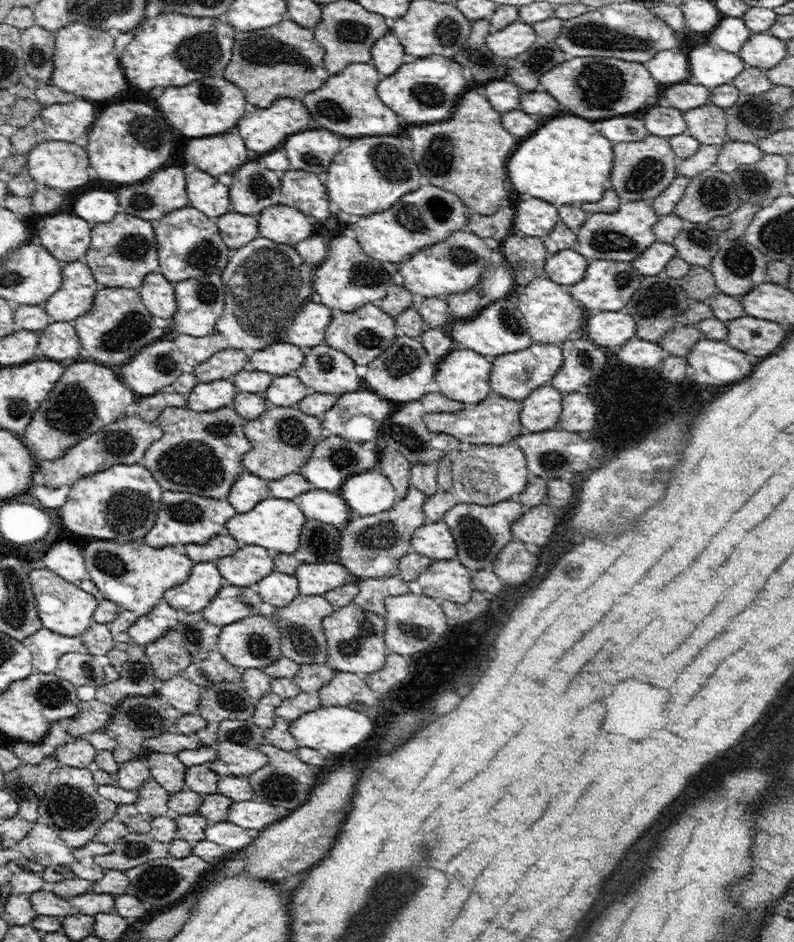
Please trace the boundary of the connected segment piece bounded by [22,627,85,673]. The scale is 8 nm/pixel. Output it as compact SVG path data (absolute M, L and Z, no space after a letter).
M44 627L26 637L22 644L31 652L34 671L43 673L54 672L63 654L85 651L79 637L62 636Z

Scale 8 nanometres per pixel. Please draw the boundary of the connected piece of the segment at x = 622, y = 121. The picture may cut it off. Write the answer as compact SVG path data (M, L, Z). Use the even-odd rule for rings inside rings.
M620 115L614 118L602 120L598 126L602 126L602 134L612 142L639 141L646 138L648 134L645 127L645 119L634 118L634 116Z

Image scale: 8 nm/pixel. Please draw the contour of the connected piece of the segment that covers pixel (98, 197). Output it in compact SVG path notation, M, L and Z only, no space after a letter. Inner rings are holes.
M92 190L84 196L80 196L74 202L74 212L76 216L83 218L94 228L98 223L110 222L114 215L119 212L119 197L112 192L102 192L102 190Z

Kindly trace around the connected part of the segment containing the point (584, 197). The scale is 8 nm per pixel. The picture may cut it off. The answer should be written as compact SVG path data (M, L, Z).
M562 116L554 118L536 130L514 156L508 160L507 178L520 194L548 200L556 208L562 204L580 205L598 202L604 194L604 182L610 178L614 154L612 144L584 118Z

